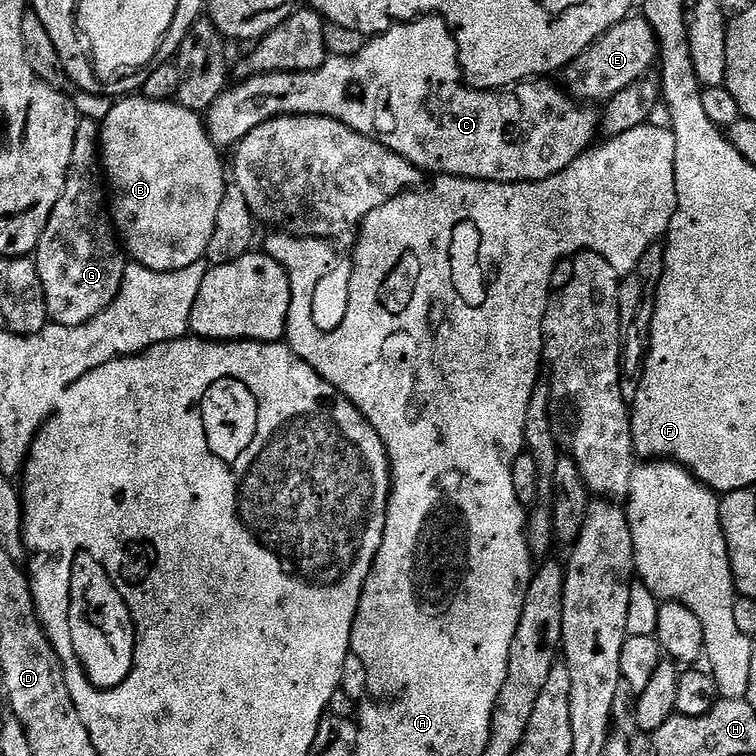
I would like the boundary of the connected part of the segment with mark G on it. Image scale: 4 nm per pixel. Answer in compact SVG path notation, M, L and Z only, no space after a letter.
M81 119L78 134L74 134L74 154L70 154L68 177L36 247L34 263L53 324L82 326L102 314L102 310L118 298L129 261L106 203L106 176L102 171L97 121Z

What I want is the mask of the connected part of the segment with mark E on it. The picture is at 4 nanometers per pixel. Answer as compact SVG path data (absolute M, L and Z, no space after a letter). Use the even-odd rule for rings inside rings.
M630 14L618 22L609 32L603 32L578 58L563 69L563 83L569 96L581 102L607 102L618 90L626 90L634 82L643 79L658 60L656 34L643 15Z

